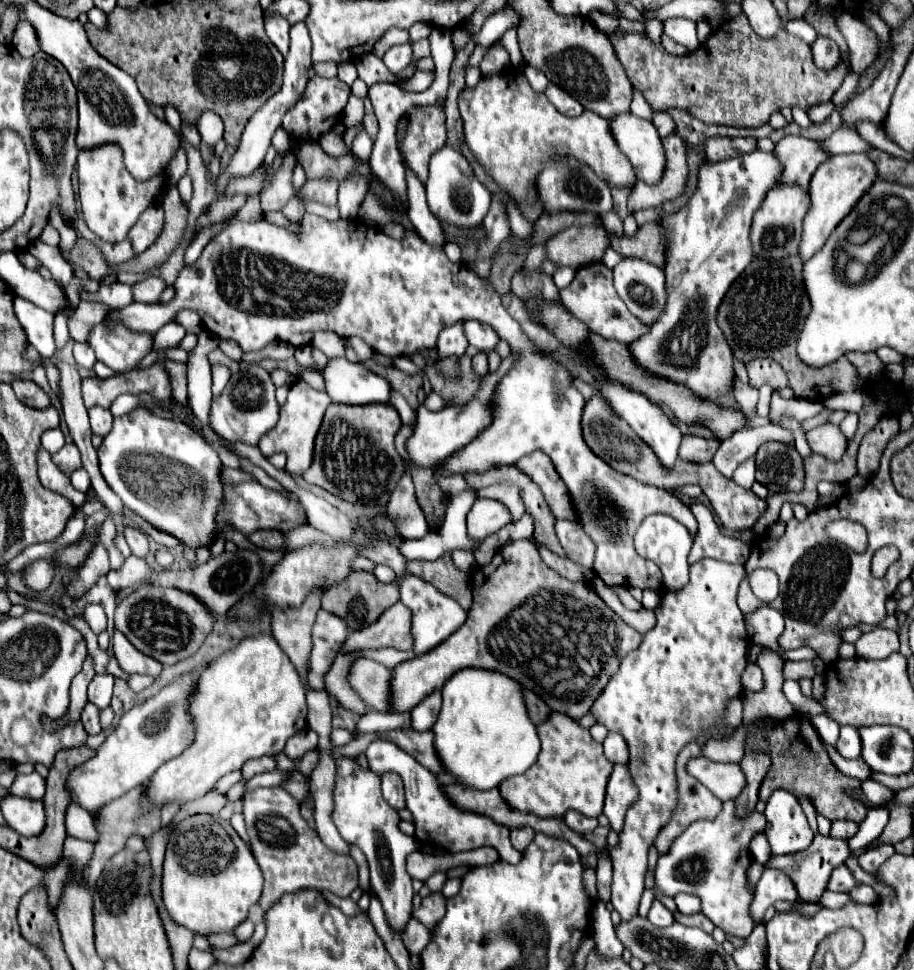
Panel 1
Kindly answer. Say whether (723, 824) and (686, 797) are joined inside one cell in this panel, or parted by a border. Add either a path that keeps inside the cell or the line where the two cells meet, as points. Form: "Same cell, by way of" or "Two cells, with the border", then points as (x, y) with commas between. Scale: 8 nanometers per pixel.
Two cells, with the border (659, 854), (667, 852), (671, 842), (676, 837), (682, 836), (683, 832), (693, 822), (700, 819), (717, 817), (722, 808), (722, 801)

